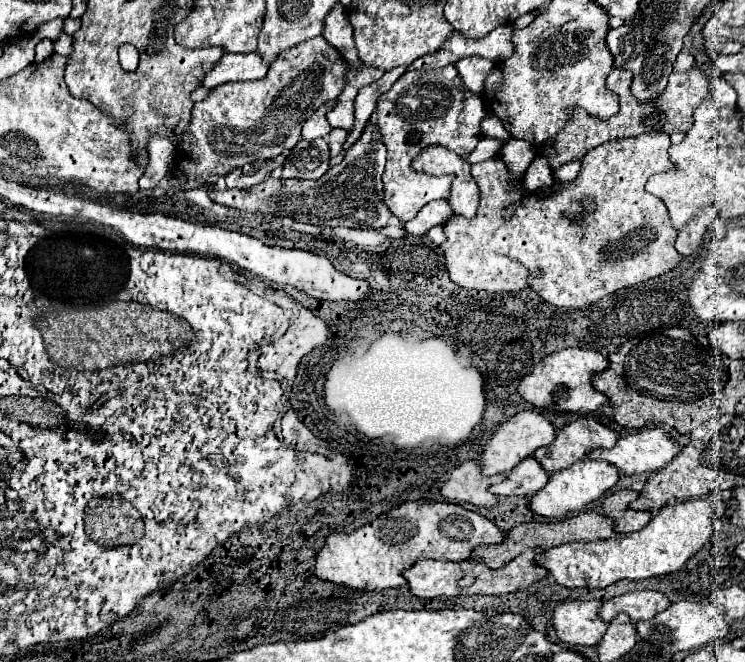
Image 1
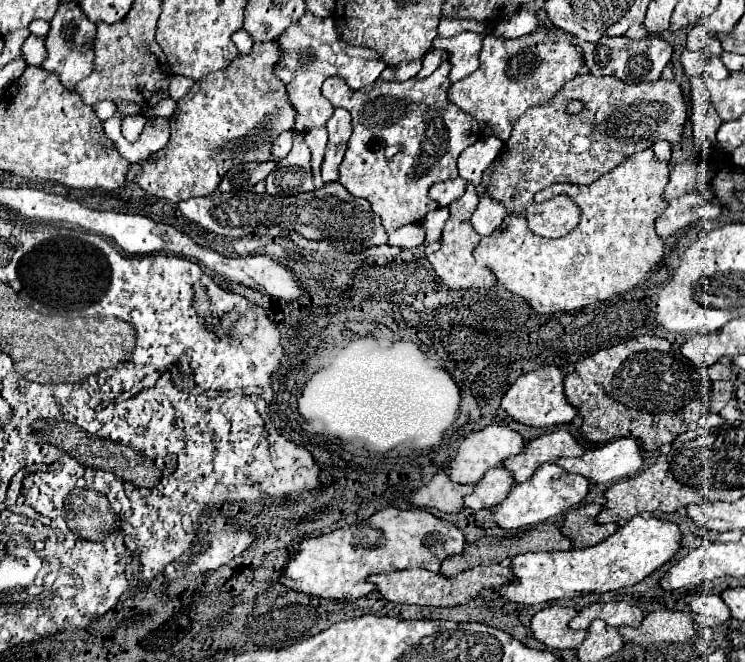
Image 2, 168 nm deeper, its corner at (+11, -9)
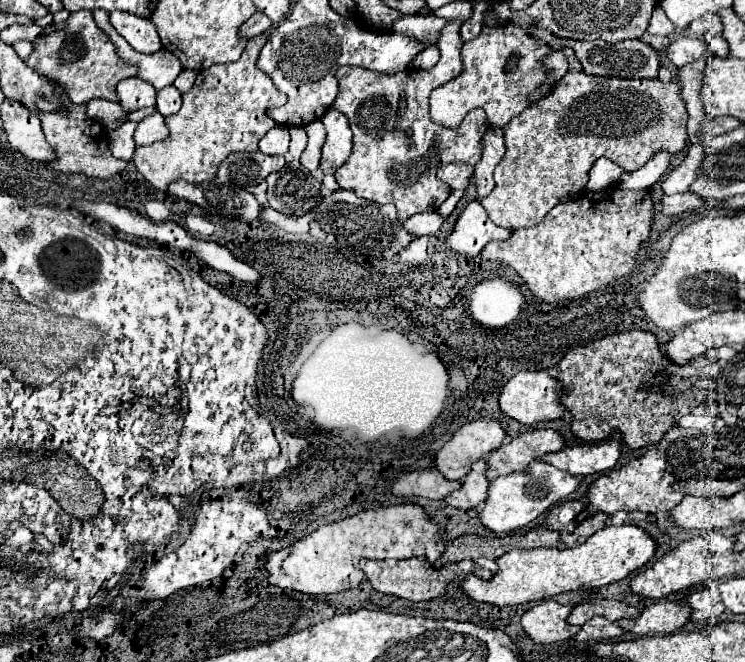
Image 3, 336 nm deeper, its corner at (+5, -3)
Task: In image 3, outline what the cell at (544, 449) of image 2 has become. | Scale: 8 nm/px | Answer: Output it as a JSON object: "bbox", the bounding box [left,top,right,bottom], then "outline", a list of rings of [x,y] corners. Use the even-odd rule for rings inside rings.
{"bbox":[486,429,566,481],"outline":[[[534,429],[522,433],[486,457],[486,477],[492,481],[494,477],[522,471],[532,459],[554,453],[562,447],[566,447],[564,439],[554,429]]]}

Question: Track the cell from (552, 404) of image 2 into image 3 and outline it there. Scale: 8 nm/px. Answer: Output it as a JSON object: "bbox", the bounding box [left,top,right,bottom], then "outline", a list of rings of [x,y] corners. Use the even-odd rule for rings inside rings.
{"bbox":[498,371,566,425],"outline":[[[522,371],[522,373],[516,373],[502,387],[500,397],[498,397],[498,405],[504,415],[516,419],[518,423],[536,425],[542,421],[560,419],[566,413],[566,409],[560,403],[560,395],[562,395],[562,385],[554,377],[550,377],[548,371]]]}

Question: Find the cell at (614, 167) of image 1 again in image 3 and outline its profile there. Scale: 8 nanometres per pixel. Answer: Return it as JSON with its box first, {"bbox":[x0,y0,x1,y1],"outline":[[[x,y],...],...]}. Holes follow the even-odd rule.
{"bbox":[482,187,654,303],"outline":[[[608,187],[598,193],[584,191],[578,201],[556,205],[538,225],[530,229],[518,229],[506,241],[490,241],[482,253],[482,259],[500,263],[504,261],[506,265],[514,267],[532,293],[548,303],[582,297],[590,291],[606,287],[618,277],[636,273],[636,255],[644,239],[650,235],[652,215],[654,203],[648,191],[624,191],[620,187]]]}

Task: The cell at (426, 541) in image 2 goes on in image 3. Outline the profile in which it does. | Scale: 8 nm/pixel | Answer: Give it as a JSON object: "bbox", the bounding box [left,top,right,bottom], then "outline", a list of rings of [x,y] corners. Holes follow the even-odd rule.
{"bbox":[266,503,444,593],"outline":[[[404,503],[392,507],[376,507],[358,515],[328,523],[308,537],[292,545],[290,553],[282,559],[282,551],[270,553],[266,559],[268,581],[282,589],[300,593],[340,593],[354,589],[364,579],[364,573],[352,565],[354,557],[368,559],[410,559],[426,557],[434,563],[444,551],[444,541],[438,535],[438,527],[428,519],[420,505]]]}

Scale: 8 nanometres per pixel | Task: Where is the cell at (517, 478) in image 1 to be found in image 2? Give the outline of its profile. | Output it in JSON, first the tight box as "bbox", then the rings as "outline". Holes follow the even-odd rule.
{"bbox":[464,467,516,509],"outline":[[[496,467],[492,471],[486,471],[484,479],[474,487],[474,493],[464,497],[464,505],[470,509],[492,509],[504,501],[514,485],[516,481],[512,473],[504,467]]]}

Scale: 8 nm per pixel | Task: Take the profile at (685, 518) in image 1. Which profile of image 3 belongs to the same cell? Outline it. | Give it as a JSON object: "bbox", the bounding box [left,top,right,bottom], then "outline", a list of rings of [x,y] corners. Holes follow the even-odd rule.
{"bbox":[460,525,656,605],"outline":[[[634,525],[604,527],[588,537],[586,543],[574,549],[534,549],[534,551],[510,551],[496,559],[498,571],[492,579],[480,579],[468,575],[460,589],[478,603],[490,605],[520,605],[530,601],[544,601],[558,593],[602,587],[628,577],[632,571],[644,567],[656,551],[656,543]]]}

